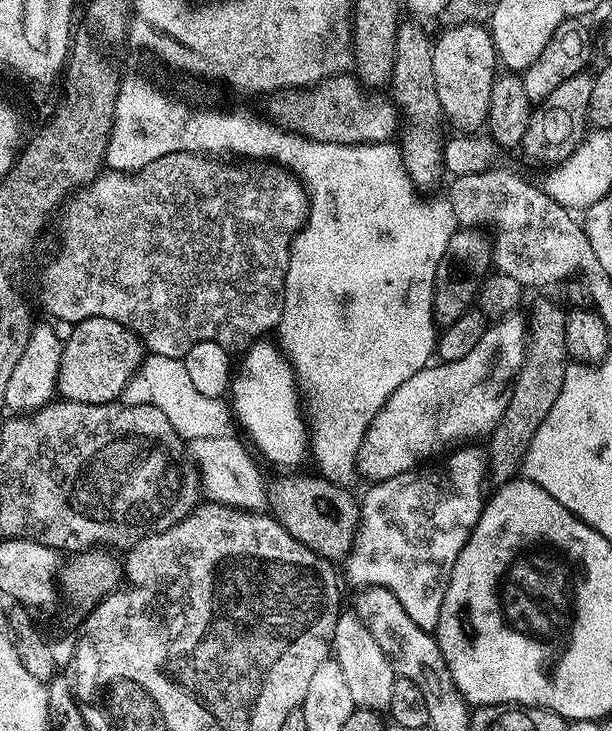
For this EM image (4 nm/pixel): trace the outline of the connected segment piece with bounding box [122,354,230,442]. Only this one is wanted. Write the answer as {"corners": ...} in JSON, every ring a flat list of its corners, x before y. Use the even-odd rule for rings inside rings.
{"corners":[[147,355,135,378,124,388,122,400,126,404,153,404,166,414,170,426,174,426,185,442,227,436,230,432,229,405,223,399,206,398,206,394,201,394,194,382,190,382,190,374,186,374,186,366,180,358]]}

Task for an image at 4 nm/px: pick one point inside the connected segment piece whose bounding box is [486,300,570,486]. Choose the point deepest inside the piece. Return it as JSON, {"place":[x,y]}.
{"place":[536,388]}

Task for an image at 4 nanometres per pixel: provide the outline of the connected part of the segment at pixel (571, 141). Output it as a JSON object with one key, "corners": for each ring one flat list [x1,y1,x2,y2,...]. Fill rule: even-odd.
{"corners":[[588,70,574,74,574,78,566,78,566,82,562,82,562,86,550,94,550,98,533,107,526,134,520,143,526,159,533,160,536,164,559,166,572,157,578,145,583,144,590,128,588,111,594,91,593,77,593,73]]}

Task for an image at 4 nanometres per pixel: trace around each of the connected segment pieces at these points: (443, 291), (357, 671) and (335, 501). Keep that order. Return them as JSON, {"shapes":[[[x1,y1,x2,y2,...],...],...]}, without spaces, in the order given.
{"shapes":[[[457,227,446,246,446,254,442,254,442,262,438,262,438,274,434,278,432,309,437,325,447,326,458,322,458,318,462,318,462,314,477,303,480,285,494,268,493,249,493,237,484,228]],[[341,611,338,622,334,626,331,655,336,664,342,666,342,674,346,678,346,686,350,689,350,698,355,707,369,708,383,713,390,706,390,697,397,678,396,671,386,658,386,654,382,654,382,646,374,642,374,634,366,630,366,622,358,618,356,611]],[[294,476,281,482,271,485,268,488,268,508,271,515,281,524,285,530,302,546,306,546,314,554,318,554,323,560,333,562,343,561,348,553,352,551,352,544,356,540,356,532,360,528,360,506,357,497,348,493,347,487,339,484,332,484,330,481,313,476]]]}

